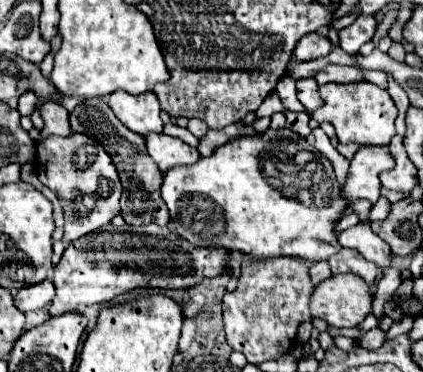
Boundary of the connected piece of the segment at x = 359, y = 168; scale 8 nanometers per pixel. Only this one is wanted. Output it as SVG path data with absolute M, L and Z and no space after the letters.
M363 147L355 153L349 165L347 181L341 187L341 197L345 199L347 207L343 215L349 215L353 211L353 203L359 199L367 199L371 203L377 203L379 199L379 173L393 167L393 159L389 155L387 147Z

